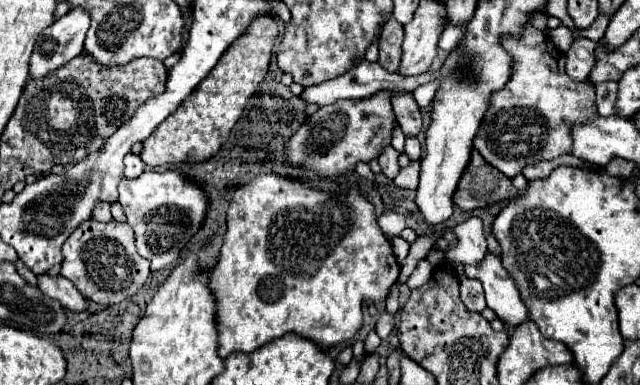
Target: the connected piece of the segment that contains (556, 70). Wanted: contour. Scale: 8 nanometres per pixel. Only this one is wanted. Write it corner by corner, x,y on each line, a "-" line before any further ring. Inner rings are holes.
530,24
520,40
506,38
504,48
514,56
512,78
498,94
494,94
490,110
474,140
474,148
486,162
512,178
528,164
568,154
572,148
572,124
592,120
598,116
598,110
594,104
594,84
568,78
564,54
554,48
542,30
536,30

